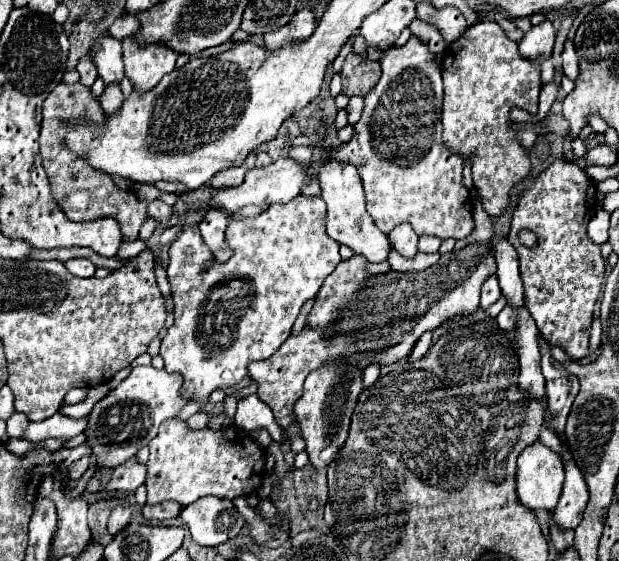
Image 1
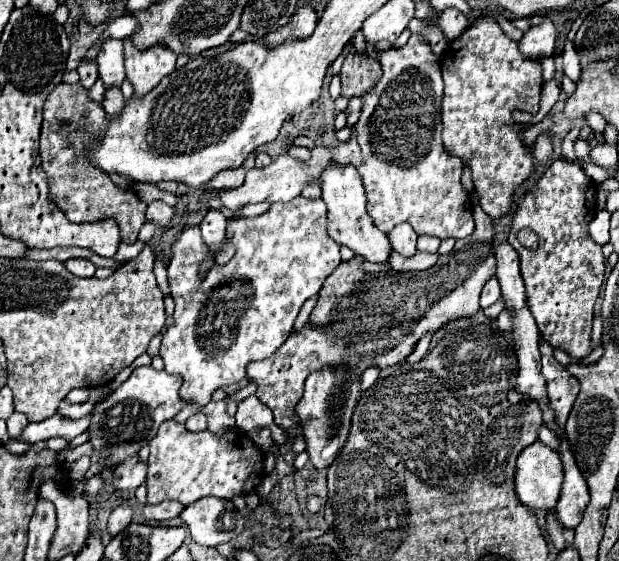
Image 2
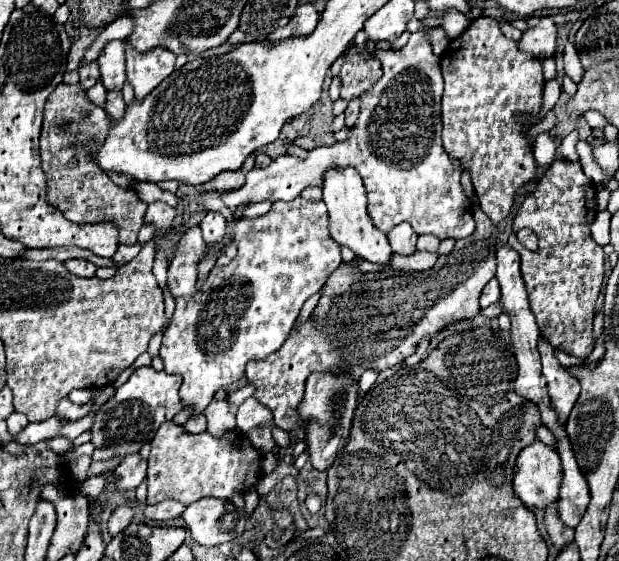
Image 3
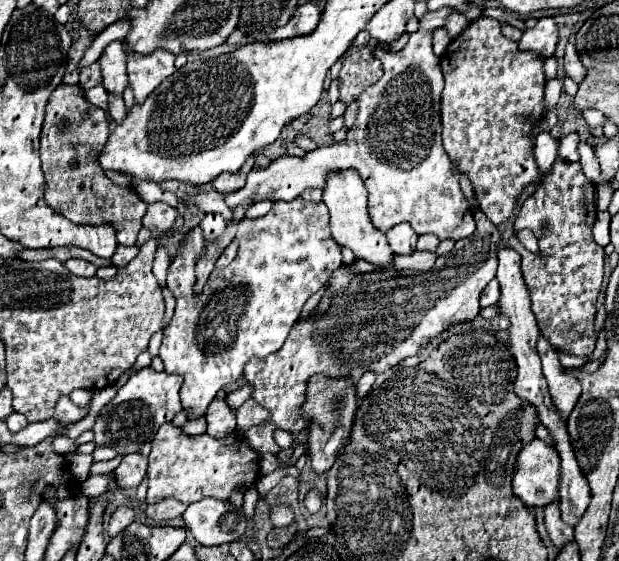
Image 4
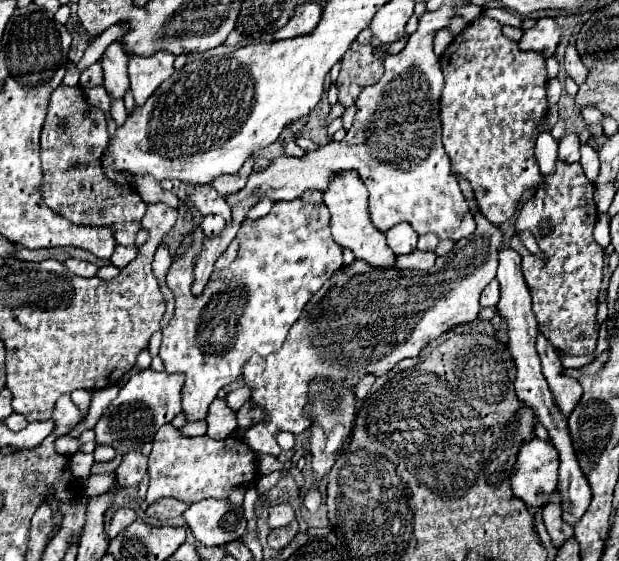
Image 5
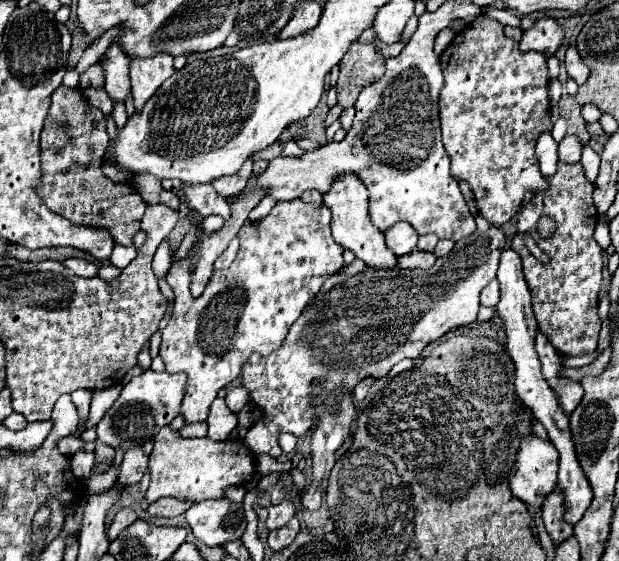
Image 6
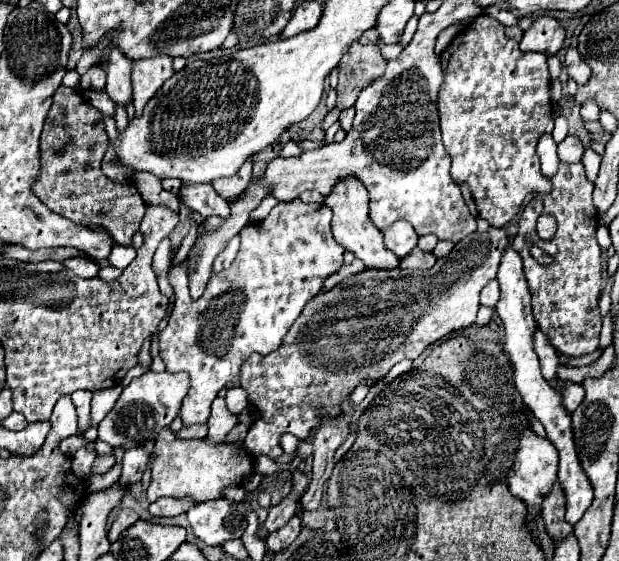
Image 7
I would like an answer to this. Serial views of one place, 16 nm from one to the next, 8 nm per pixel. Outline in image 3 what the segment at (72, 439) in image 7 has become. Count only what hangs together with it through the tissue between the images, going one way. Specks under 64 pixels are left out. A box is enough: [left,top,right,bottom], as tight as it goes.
[49,437,74,454]

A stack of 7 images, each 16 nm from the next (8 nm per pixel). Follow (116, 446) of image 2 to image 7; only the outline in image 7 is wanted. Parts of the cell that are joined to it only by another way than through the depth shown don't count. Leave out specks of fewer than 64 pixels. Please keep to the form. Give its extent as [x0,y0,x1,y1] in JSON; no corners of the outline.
[98,372,188,448]

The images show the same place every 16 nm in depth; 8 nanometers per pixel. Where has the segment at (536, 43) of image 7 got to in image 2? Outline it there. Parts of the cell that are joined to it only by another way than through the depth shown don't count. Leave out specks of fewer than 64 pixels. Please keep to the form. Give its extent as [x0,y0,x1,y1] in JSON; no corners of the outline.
[518,18,556,62]

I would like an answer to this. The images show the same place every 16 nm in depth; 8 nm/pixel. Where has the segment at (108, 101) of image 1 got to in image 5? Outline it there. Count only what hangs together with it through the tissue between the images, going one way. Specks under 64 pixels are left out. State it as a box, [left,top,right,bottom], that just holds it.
[110,96,126,124]

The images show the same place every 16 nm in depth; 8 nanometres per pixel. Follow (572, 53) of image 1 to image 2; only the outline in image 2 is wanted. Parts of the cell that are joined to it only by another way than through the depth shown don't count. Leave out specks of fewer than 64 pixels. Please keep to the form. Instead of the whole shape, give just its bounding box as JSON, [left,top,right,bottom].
[562,42,580,82]

